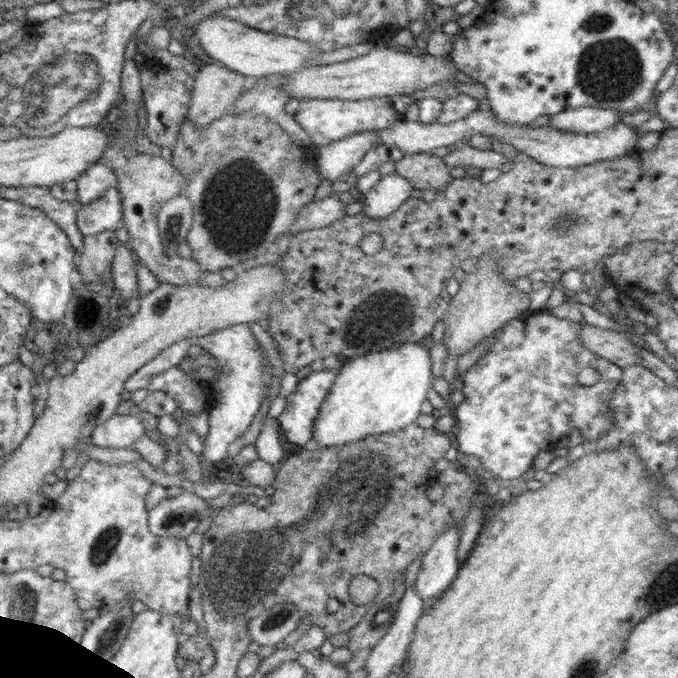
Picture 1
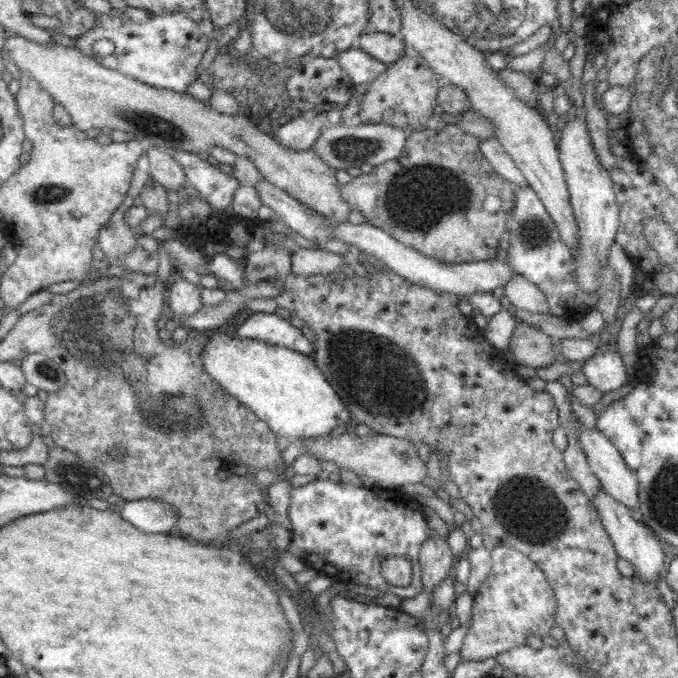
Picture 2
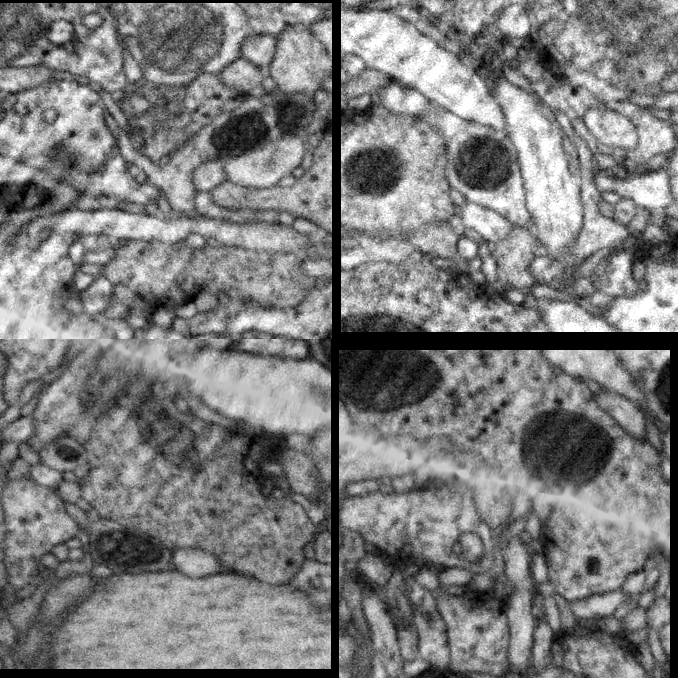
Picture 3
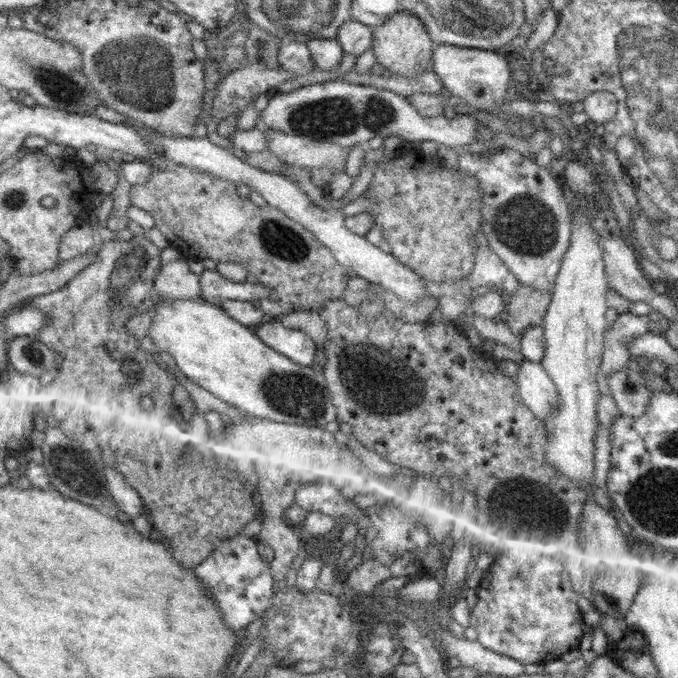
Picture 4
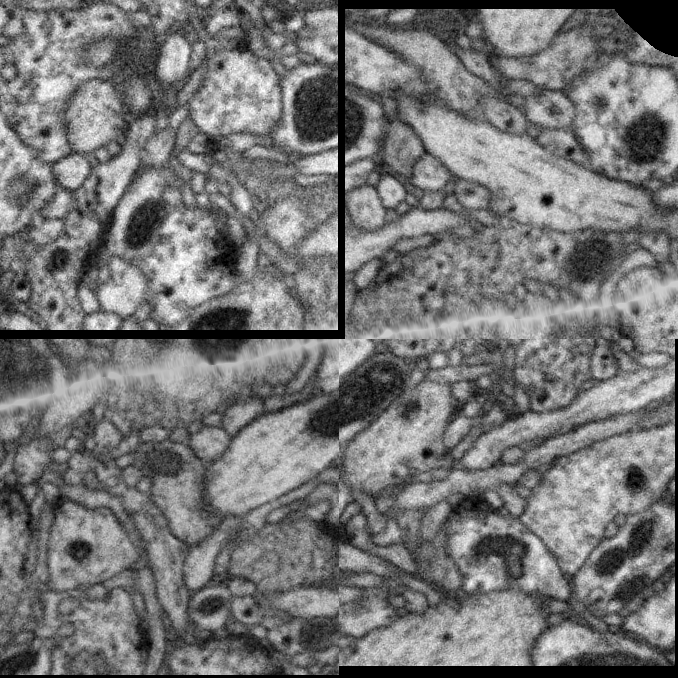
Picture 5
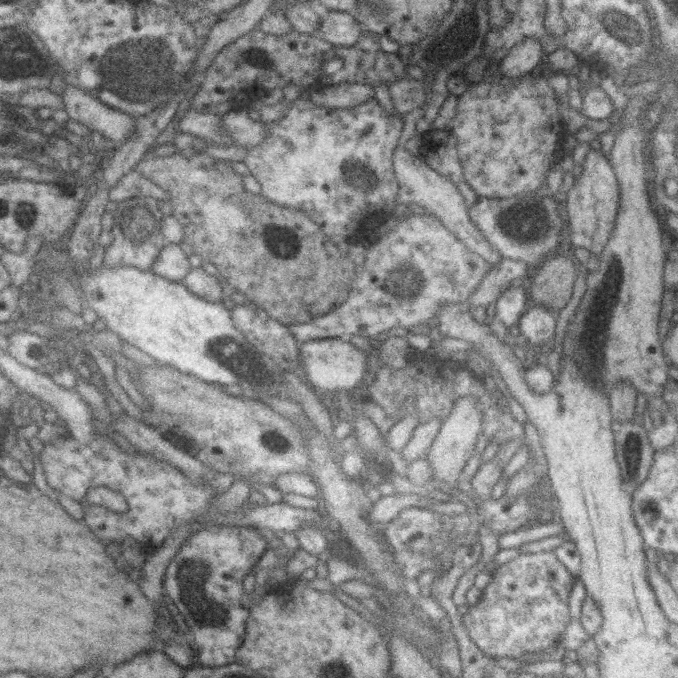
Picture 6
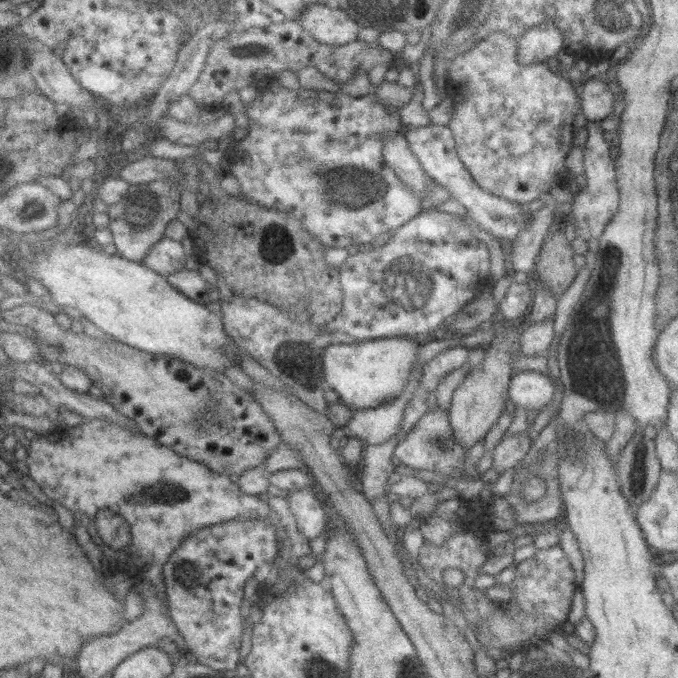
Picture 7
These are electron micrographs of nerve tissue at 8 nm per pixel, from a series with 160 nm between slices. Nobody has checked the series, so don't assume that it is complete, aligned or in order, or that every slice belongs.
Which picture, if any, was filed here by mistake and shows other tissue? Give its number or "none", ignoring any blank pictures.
none

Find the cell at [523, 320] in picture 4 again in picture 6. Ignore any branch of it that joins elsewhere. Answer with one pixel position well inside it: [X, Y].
[552, 285]

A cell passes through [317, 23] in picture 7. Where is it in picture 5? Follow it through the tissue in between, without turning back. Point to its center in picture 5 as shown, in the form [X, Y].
[69, 173]

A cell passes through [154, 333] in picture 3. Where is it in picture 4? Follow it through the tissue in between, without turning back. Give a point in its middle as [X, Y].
[174, 281]

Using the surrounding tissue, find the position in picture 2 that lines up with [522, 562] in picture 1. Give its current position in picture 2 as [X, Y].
[196, 590]

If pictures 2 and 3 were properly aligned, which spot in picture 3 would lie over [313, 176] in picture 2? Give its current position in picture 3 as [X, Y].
[247, 195]

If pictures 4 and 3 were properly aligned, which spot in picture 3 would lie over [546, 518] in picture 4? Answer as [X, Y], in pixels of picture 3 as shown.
[588, 447]

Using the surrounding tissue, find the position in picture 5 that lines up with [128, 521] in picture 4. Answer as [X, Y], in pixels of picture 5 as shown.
[392, 604]

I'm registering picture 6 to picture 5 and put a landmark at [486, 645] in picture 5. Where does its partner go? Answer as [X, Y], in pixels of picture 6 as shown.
[130, 621]

